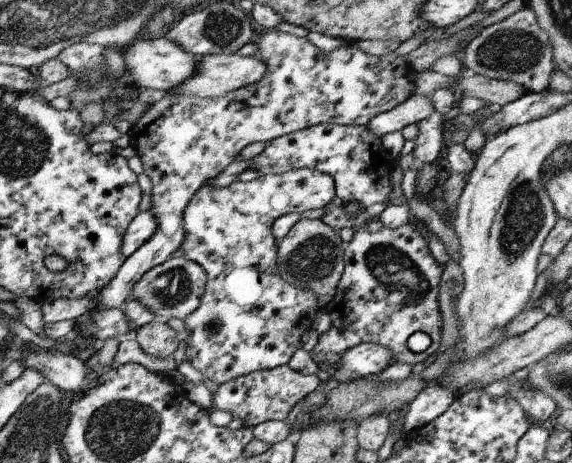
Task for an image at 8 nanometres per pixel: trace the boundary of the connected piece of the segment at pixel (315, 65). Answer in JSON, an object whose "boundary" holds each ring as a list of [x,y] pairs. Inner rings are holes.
{"boundary":[[[267,30],[253,40],[257,52],[253,58],[259,58],[265,64],[265,74],[259,82],[247,84],[239,90],[233,90],[221,97],[198,98],[179,96],[173,100],[159,100],[139,116],[129,131],[129,145],[143,166],[143,173],[151,181],[151,206],[149,214],[155,218],[155,234],[143,242],[133,254],[122,260],[121,266],[109,283],[95,296],[95,306],[91,312],[116,309],[125,299],[131,296],[131,288],[137,280],[151,268],[162,264],[183,242],[181,216],[183,208],[193,194],[209,179],[217,177],[231,163],[237,154],[248,144],[269,142],[317,124],[337,124],[342,126],[365,125],[371,118],[392,110],[412,96],[413,78],[416,71],[411,69],[407,55],[395,56],[392,52],[385,56],[369,56],[360,52],[353,44],[341,46],[333,52],[321,52],[306,38],[297,38],[275,30]]]}

